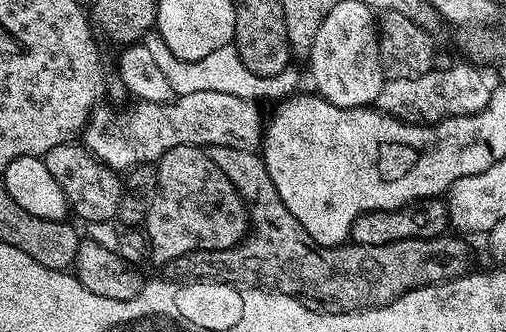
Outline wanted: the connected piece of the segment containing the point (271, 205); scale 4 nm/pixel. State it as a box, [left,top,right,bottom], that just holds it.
[164,145,471,312]

